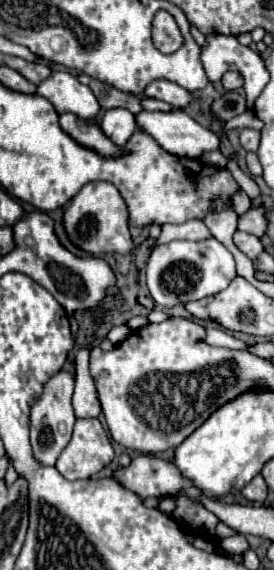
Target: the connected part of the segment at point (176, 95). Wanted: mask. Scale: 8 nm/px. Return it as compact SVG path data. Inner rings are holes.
M154 80L144 88L144 96L148 98L156 98L156 100L164 100L174 108L184 108L192 96L188 90L184 90L182 86L170 82L170 80Z

